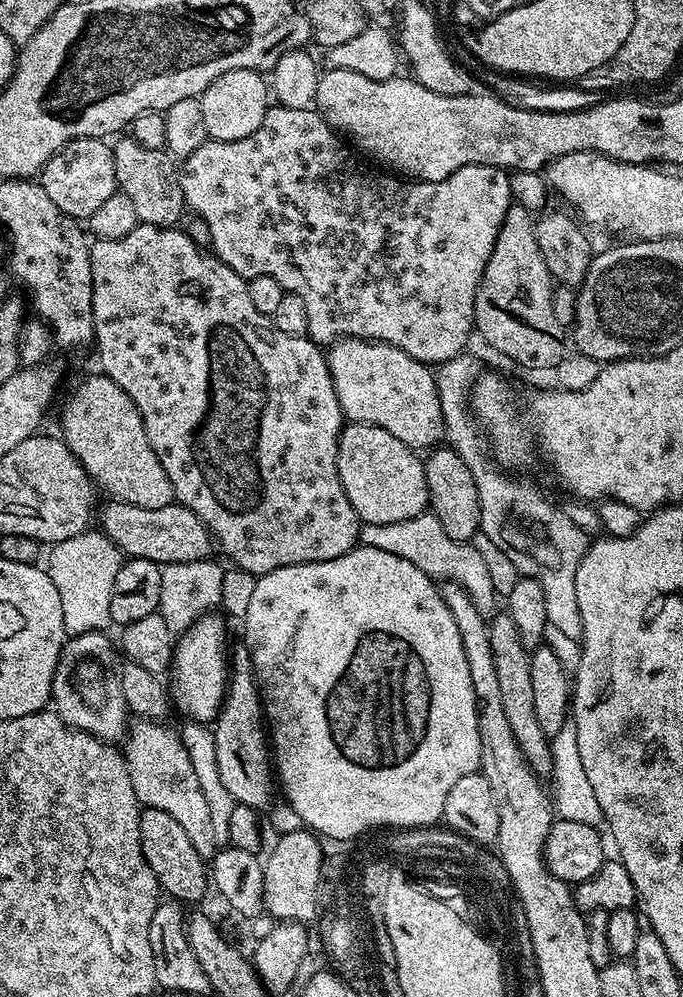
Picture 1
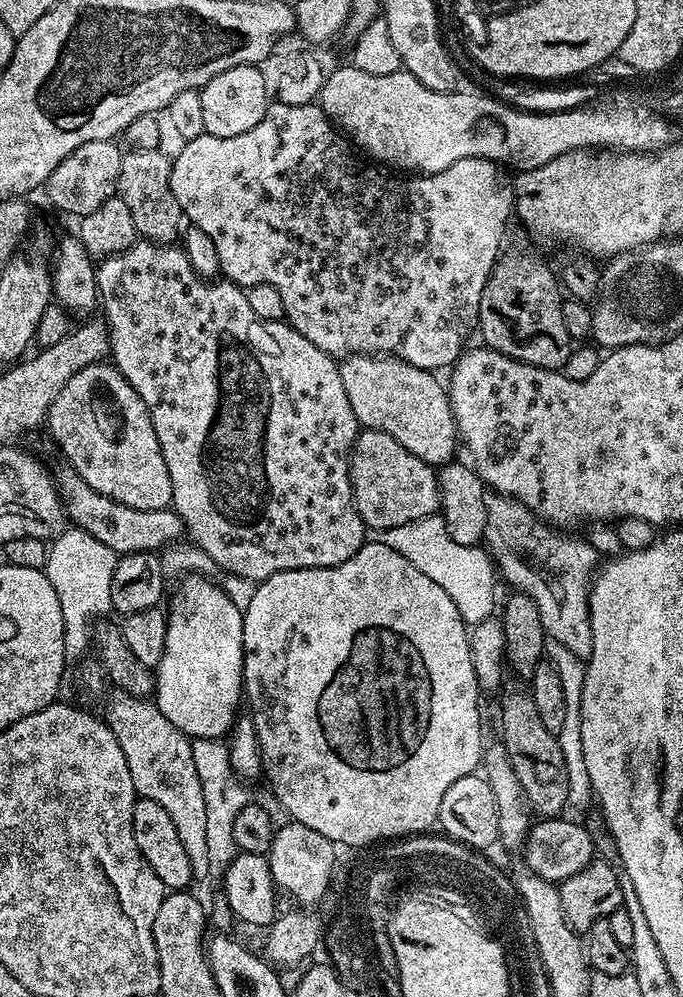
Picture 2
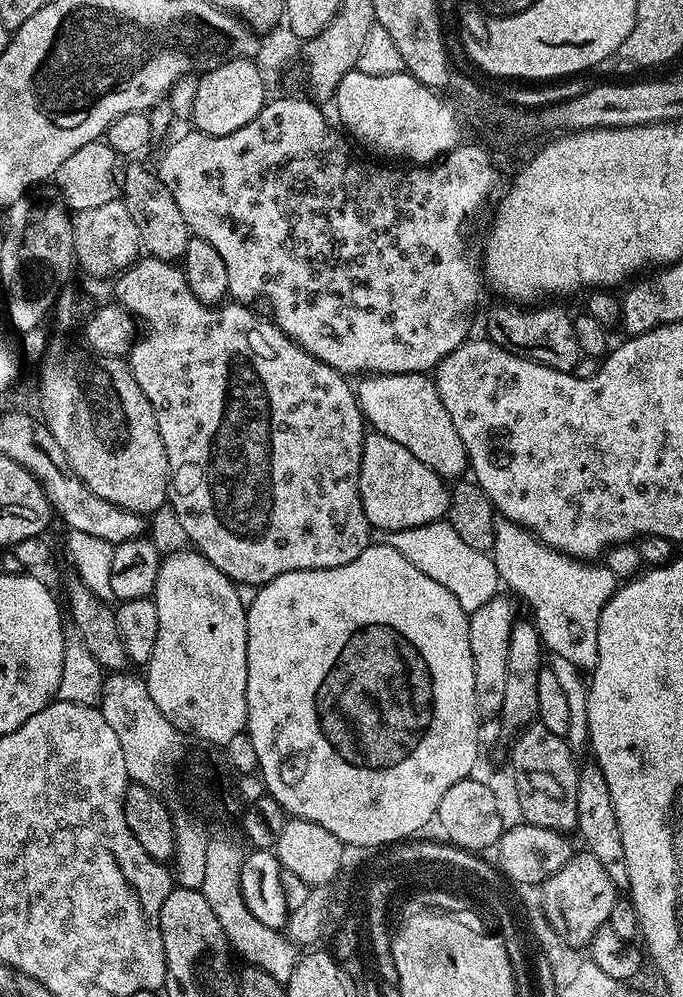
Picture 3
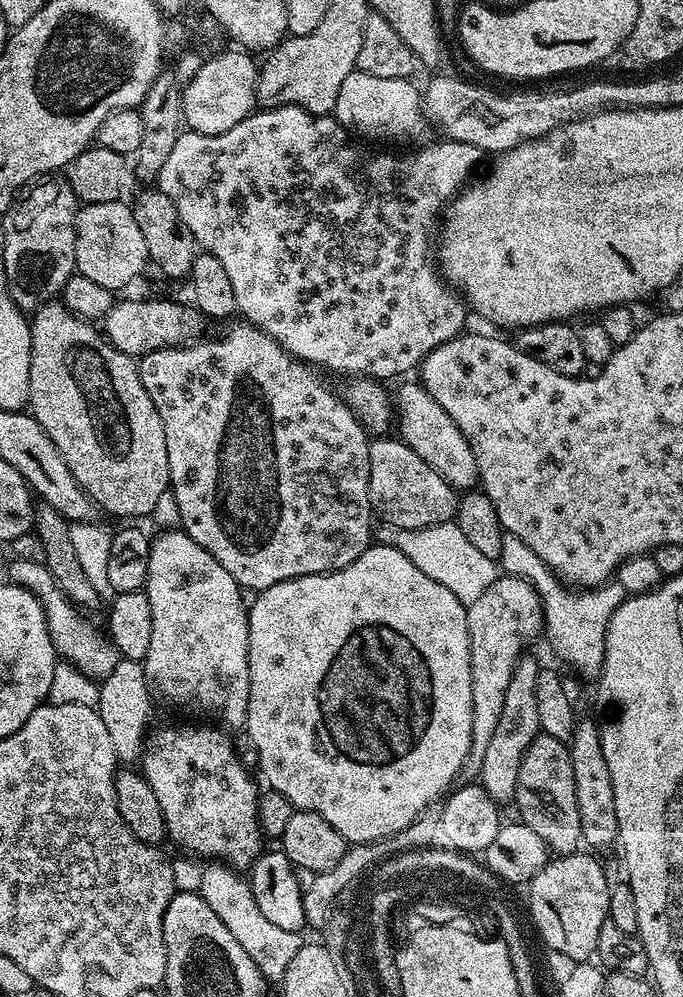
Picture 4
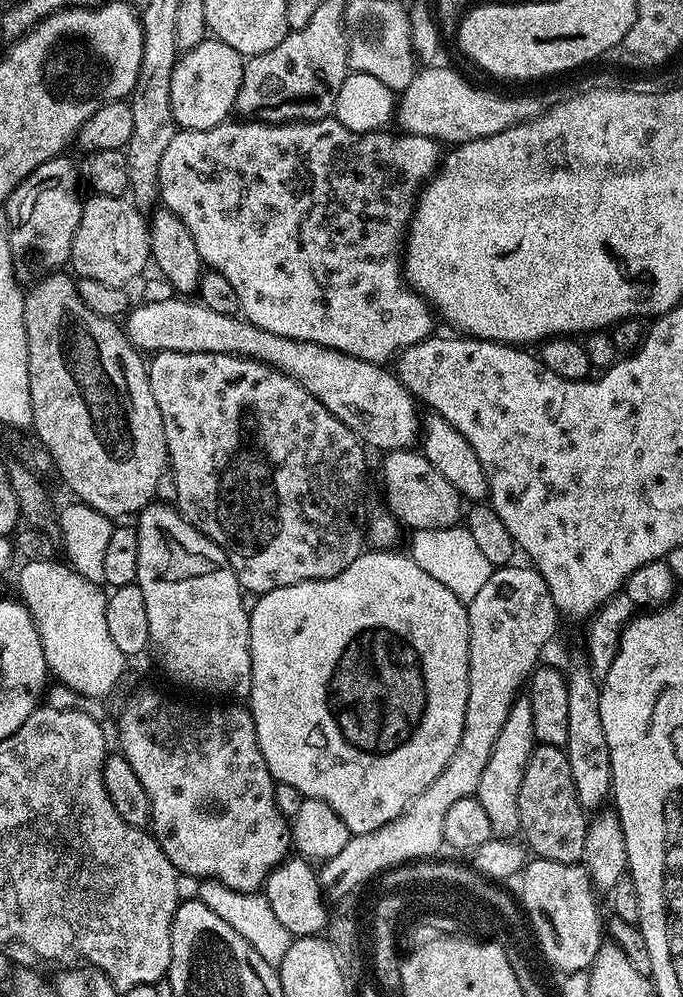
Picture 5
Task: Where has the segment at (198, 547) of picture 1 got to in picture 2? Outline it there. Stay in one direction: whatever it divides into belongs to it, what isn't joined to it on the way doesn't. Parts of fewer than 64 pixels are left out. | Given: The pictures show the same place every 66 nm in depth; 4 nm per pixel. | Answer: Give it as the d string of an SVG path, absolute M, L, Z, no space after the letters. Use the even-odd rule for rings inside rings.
M44 438L41 442L38 456L50 469L52 479L56 481L56 490L64 502L67 519L75 527L86 530L90 538L106 542L106 546L110 546L110 550L120 556L131 552L159 553L161 549L176 543L185 535L184 524L171 507L162 510L134 510L134 506L122 506L122 502L114 502L106 498L106 494L98 494L98 490L86 486L78 470L74 470L74 466L70 466L60 455L60 449L51 438Z

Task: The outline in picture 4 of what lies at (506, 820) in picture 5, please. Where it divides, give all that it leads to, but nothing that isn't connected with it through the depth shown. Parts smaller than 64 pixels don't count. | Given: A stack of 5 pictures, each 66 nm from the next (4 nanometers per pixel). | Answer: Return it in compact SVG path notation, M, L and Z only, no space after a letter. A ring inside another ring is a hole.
M531 654L521 656L520 661L514 666L514 674L510 674L510 686L506 689L506 698L502 705L502 715L498 718L498 726L486 745L486 755L482 758L482 766L478 773L478 783L490 794L490 798L497 802L511 801L516 795L516 783L518 782L518 766L522 766L522 758L534 742L534 738L541 735L540 719L538 718L538 674L542 667L541 661L535 660Z

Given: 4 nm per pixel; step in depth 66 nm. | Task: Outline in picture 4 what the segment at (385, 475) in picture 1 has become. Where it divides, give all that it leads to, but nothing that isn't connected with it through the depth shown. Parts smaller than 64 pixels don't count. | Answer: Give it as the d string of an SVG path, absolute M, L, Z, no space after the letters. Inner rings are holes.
M376 438L370 443L370 482L368 483L368 493L372 503L373 513L380 516L392 528L405 528L408 534L414 534L418 529L426 526L438 526L447 524L456 519L456 502L458 499L457 489L450 487L410 446L406 446L403 440L393 438L393 440L384 440L388 438Z

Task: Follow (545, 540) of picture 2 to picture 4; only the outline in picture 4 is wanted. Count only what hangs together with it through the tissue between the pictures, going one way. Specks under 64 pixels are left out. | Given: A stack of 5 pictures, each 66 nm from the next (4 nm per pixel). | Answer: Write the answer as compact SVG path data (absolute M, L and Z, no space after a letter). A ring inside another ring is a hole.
M505 535L502 542L502 554L498 564L507 575L522 578L530 582L534 590L538 590L544 607L543 635L548 636L548 644L552 647L553 654L562 663L569 664L581 681L599 680L604 665L604 631L608 628L614 610L626 598L623 586L609 582L599 584L597 588L573 590L552 573L546 562L542 562L542 558L538 558L538 554L534 554L534 550L530 550L530 546L522 542L522 538L509 535Z

